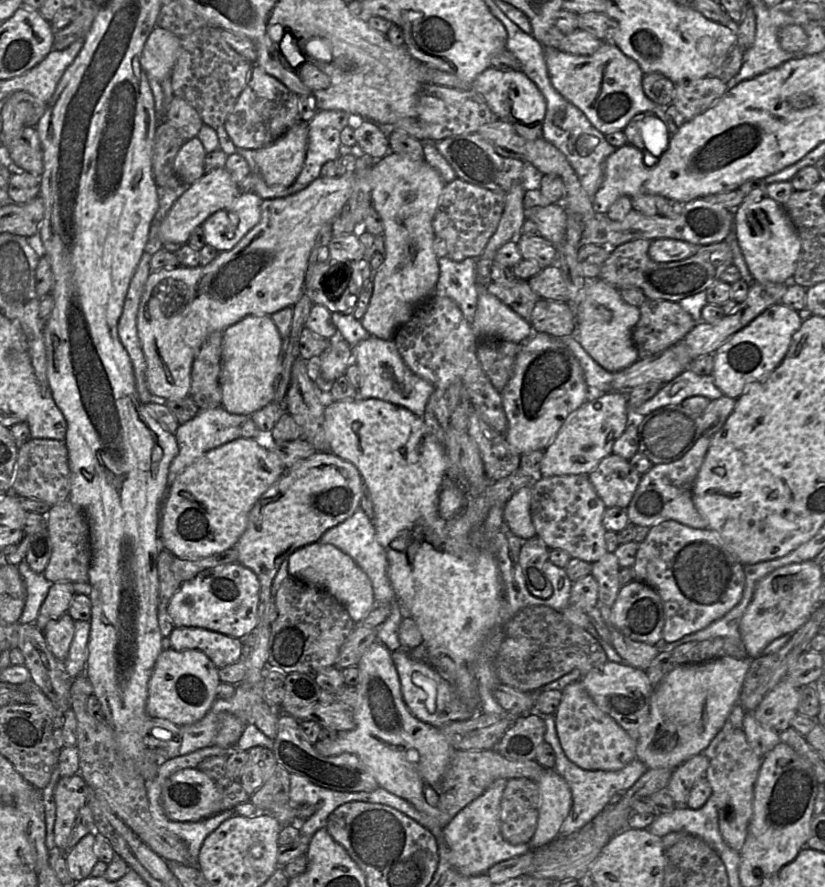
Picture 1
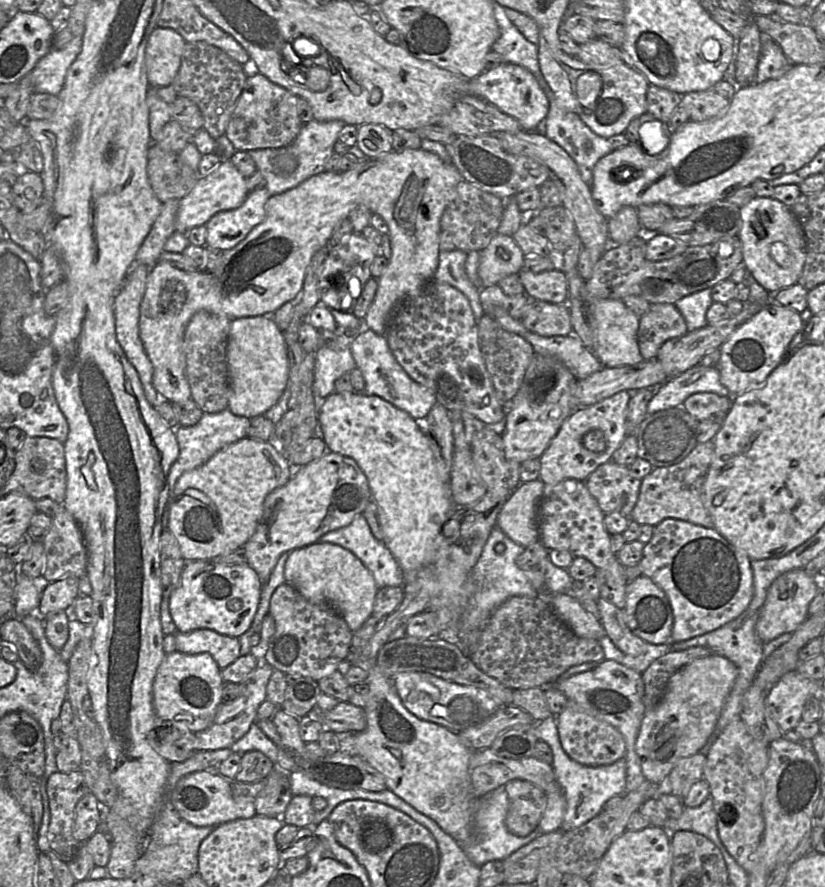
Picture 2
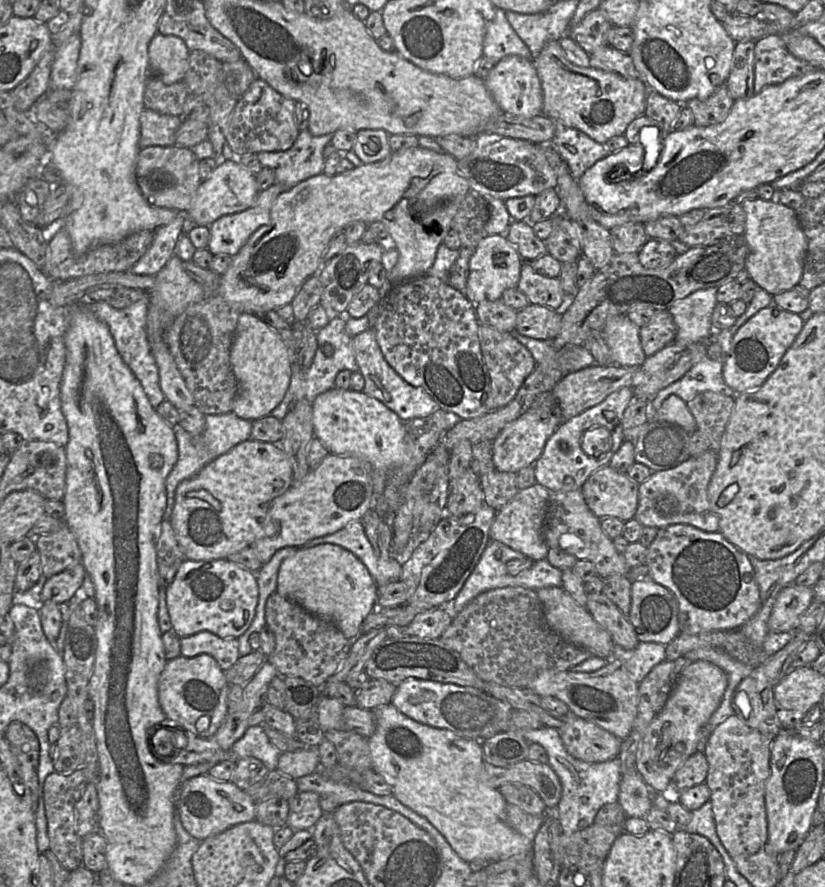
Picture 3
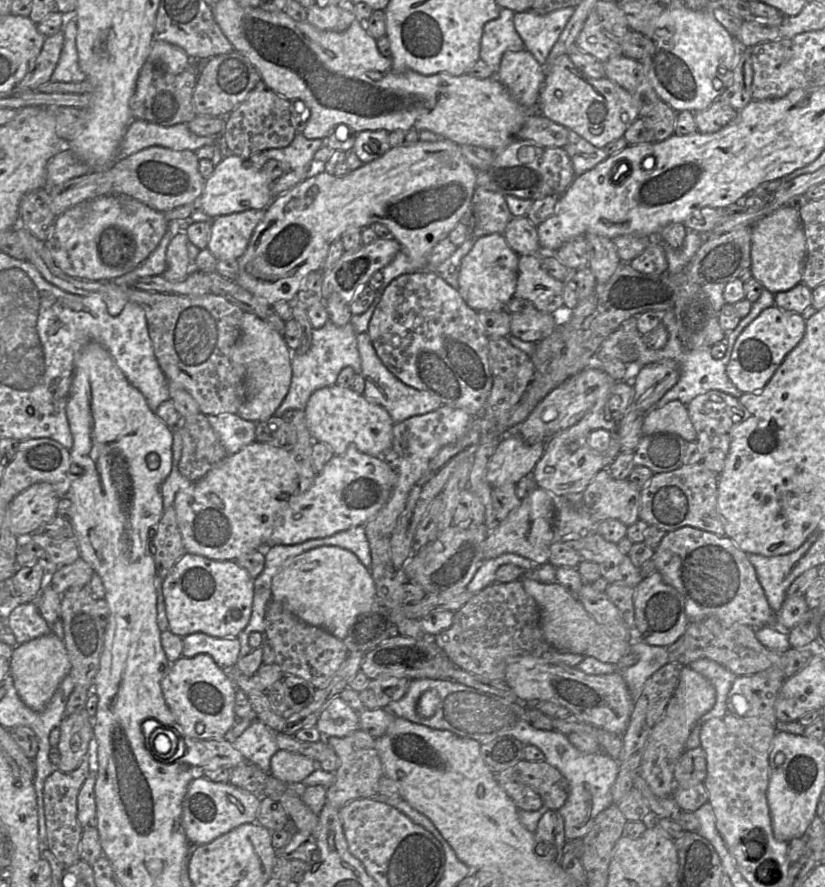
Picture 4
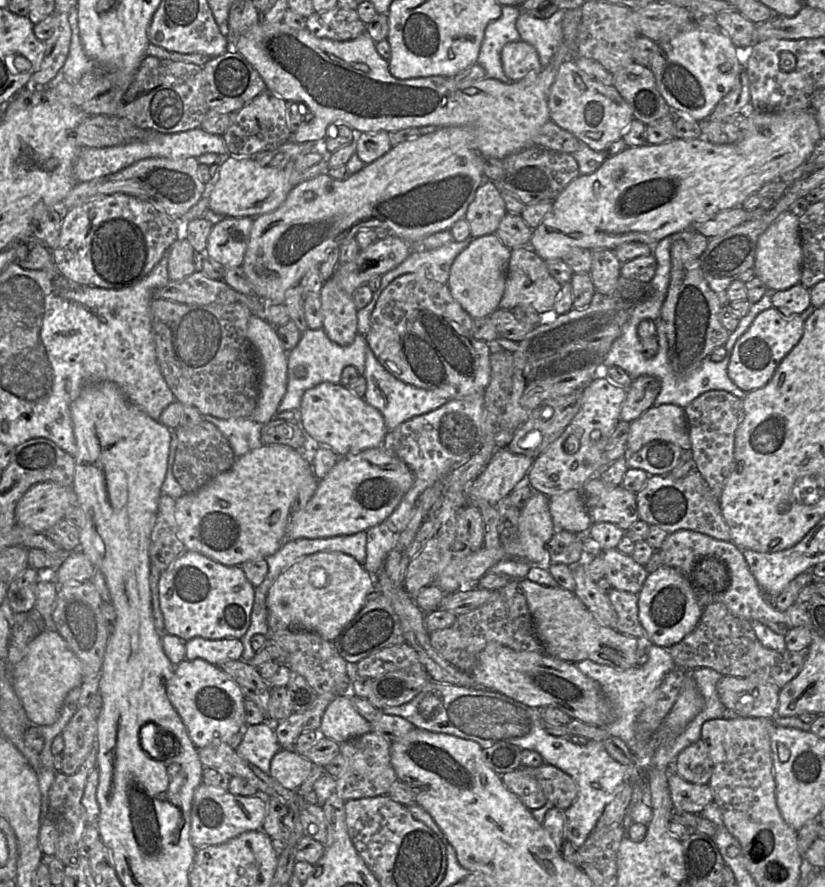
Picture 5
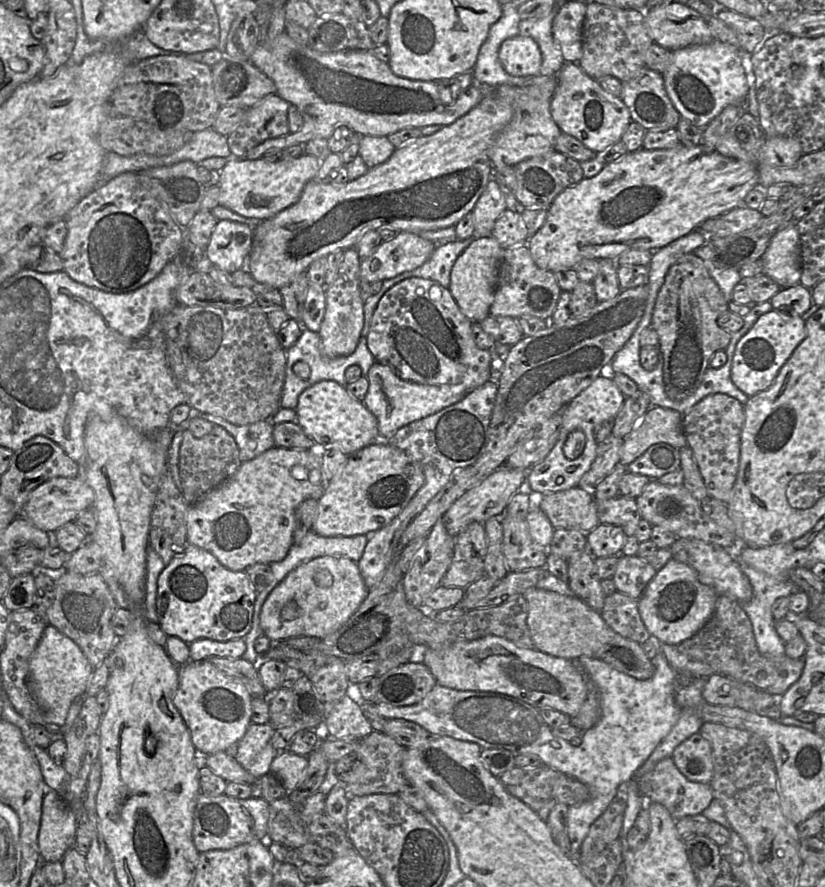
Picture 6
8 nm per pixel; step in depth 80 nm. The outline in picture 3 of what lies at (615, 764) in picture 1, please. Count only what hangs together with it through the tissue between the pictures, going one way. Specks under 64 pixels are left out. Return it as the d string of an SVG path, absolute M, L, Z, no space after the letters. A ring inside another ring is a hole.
M573 713L567 714L567 722L558 730L568 753L579 760L590 763L605 762L619 755L622 739Z

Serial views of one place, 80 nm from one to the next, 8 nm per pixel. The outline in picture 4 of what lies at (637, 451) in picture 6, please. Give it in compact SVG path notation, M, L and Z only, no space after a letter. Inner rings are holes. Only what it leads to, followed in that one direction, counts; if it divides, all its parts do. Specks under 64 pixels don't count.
M672 400L663 407L651 409L645 414L642 434L659 432L677 434L687 442L696 441L696 431L685 404Z

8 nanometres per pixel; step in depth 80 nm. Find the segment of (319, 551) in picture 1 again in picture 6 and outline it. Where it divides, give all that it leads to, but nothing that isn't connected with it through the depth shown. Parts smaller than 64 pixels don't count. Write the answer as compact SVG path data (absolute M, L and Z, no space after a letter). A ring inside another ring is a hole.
M332 556L311 559L289 572L268 595L260 614L263 635L272 642L300 636L324 638L351 617L368 591L358 565L351 559Z

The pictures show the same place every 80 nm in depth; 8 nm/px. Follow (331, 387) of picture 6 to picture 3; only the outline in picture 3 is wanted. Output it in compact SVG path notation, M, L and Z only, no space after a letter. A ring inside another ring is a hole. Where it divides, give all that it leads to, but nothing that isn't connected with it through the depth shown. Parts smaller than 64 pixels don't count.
M335 387L315 398L312 411L314 437L318 438L330 453L366 460L379 471L399 478L404 487L429 455L413 442L405 429L405 422L396 413L363 391Z

